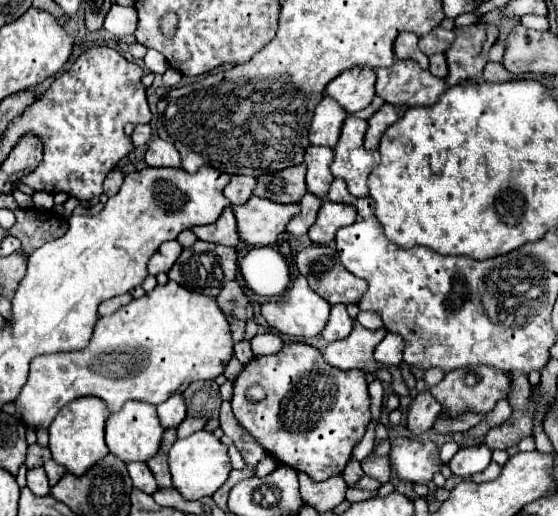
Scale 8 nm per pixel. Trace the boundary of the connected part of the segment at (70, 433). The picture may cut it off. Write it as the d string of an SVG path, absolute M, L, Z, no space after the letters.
M93 396L77 398L65 404L65 408L59 410L53 424L49 426L49 450L53 460L65 466L67 472L73 472L75 476L83 476L93 464L97 464L97 460L101 460L109 452L103 440L103 428L107 416L109 412L105 408L105 402Z

